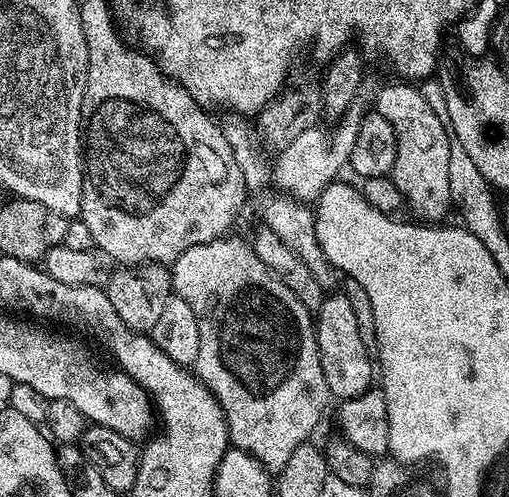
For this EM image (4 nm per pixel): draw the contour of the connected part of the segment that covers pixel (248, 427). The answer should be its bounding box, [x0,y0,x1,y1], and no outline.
[170,237,332,472]

